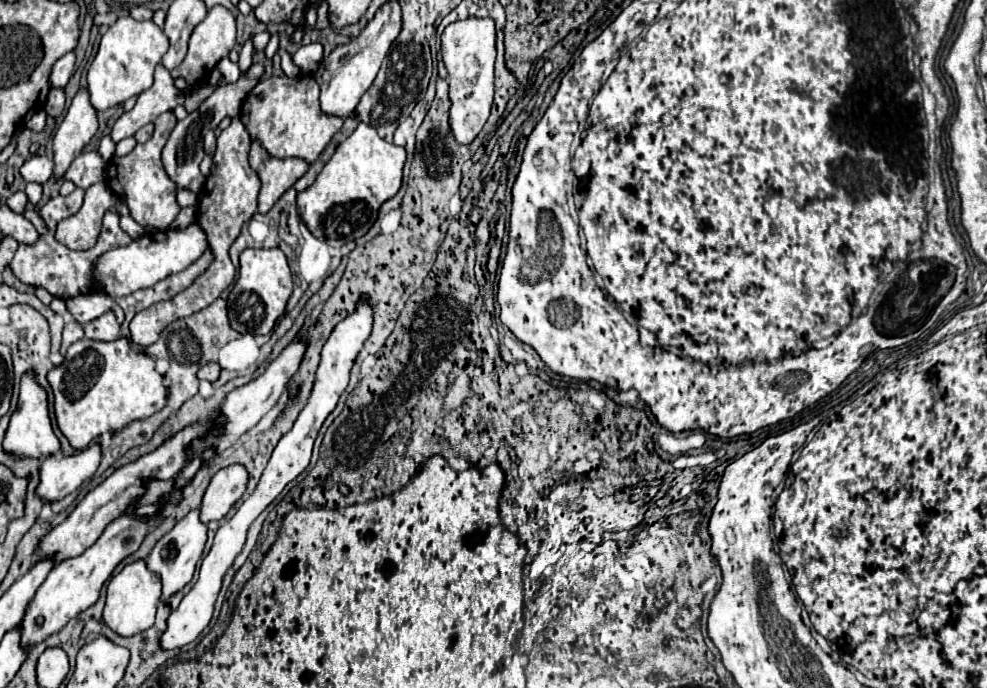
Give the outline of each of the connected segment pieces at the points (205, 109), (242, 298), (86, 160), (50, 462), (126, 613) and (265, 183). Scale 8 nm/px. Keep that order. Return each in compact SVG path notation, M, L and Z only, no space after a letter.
M252 64L250 72L246 76L242 76L236 84L224 84L224 86L220 86L210 98L206 98L200 104L200 108L196 108L194 112L190 112L184 120L180 120L176 124L176 128L172 130L168 142L166 142L164 150L162 150L162 162L164 162L164 168L166 168L168 176L178 184L178 188L188 188L188 190L192 190L196 194L202 192L206 178L202 176L202 172L200 172L198 166L200 166L200 162L204 158L204 146L202 146L204 134L208 130L216 128L222 122L222 118L226 118L226 116L236 118L240 114L240 106L242 106L246 94L250 92L250 88L254 88L254 84L258 84L260 74L262 74L262 66L260 64Z
M248 248L240 254L240 276L228 296L228 318L240 334L270 334L276 320L284 314L292 294L292 272L280 248Z
M88 150L82 152L68 168L68 172L64 174L66 180L72 180L78 188L88 188L100 180L104 180L106 176L106 160L100 156L100 152L96 150Z
M90 444L86 450L72 456L48 456L42 460L42 474L38 484L38 496L46 502L56 502L74 492L84 480L92 478L102 460L100 444Z
M138 560L134 564L128 564L108 584L106 606L104 606L102 620L108 628L112 628L120 636L140 634L154 624L154 614L156 614L160 594L162 594L162 584L160 584L158 574L150 572L142 560Z
M252 140L250 150L250 166L258 172L262 180L260 196L258 196L258 212L266 214L276 200L308 170L308 162L302 158L274 158L262 146L260 140Z

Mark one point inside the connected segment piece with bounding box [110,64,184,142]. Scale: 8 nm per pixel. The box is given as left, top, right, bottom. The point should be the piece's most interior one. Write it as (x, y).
(162, 96)

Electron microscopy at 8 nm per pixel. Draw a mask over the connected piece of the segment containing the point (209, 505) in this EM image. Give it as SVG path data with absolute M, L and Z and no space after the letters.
M240 464L216 472L204 492L200 506L200 520L204 524L212 520L222 520L234 506L234 502L244 494L246 478L248 478L246 470Z

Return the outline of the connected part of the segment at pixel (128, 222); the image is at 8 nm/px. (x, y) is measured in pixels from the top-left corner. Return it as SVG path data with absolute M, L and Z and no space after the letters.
M121 216L120 226L132 239L137 239L145 234L144 227L136 223L131 216Z

